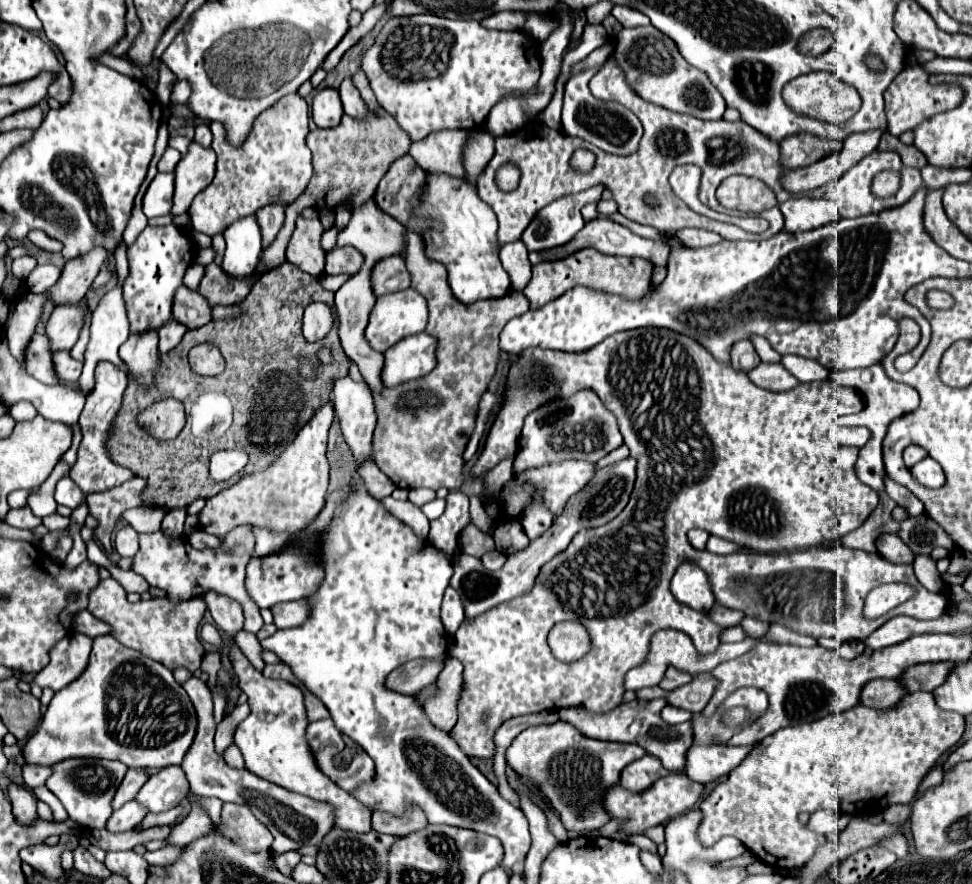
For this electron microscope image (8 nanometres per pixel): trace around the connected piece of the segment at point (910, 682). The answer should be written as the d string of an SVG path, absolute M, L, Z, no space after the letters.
M952 662L908 666L908 670L904 670L904 674L898 678L898 682L904 684L906 692L916 692L916 690L932 692L934 688L938 688L944 682L944 678L948 676L952 666L954 666Z

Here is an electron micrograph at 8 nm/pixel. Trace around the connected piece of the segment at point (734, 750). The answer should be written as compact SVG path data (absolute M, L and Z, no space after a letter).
M692 744L686 752L686 776L694 782L716 782L732 772L754 746L702 746Z

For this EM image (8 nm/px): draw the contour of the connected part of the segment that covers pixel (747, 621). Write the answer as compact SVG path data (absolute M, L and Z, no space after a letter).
M746 616L740 623L747 636L758 638L766 634L766 622L760 622L756 618Z

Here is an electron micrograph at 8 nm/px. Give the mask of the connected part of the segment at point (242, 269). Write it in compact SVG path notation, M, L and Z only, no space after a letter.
M256 216L240 218L228 226L222 236L226 240L222 270L230 278L248 278L254 272L262 252L262 238Z

